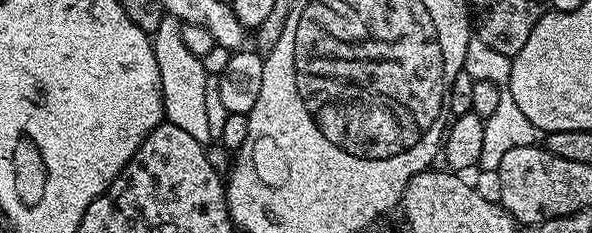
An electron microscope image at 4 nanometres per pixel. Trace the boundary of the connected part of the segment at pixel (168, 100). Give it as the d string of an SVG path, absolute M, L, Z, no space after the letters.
M165 17L153 33L153 46L157 57L157 73L161 77L163 113L166 122L177 125L177 129L189 133L197 142L204 145L212 142L209 133L208 115L205 114L205 87L208 77L202 58L193 53L181 41L181 24L178 19Z

